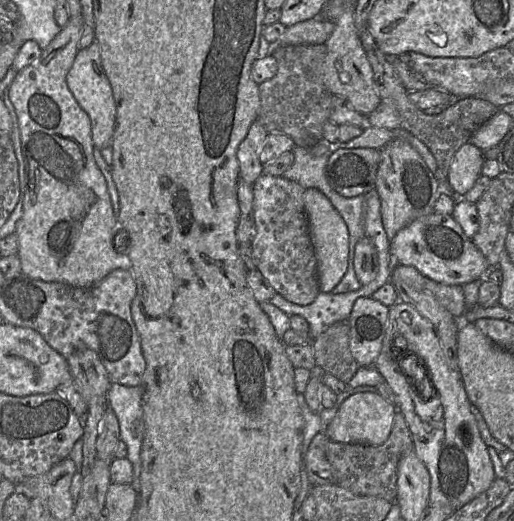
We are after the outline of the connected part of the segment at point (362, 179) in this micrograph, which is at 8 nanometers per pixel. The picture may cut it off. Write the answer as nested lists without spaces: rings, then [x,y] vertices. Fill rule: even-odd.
[[[338,148],[328,158],[326,177],[340,195],[348,198],[362,195],[374,189],[380,161],[379,149]]]

